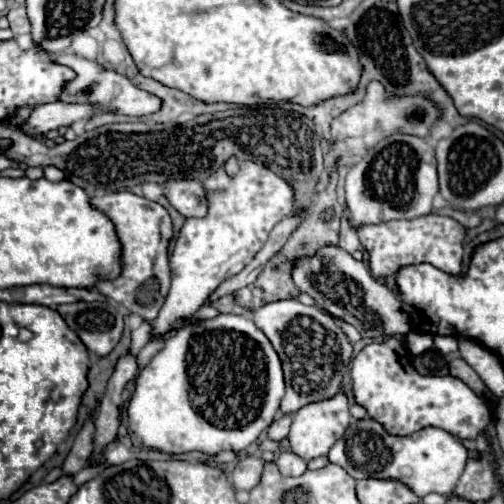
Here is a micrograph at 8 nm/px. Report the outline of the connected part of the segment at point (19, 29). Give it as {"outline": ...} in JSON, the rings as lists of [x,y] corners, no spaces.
{"outline":[[[14,8],[8,12],[8,20],[10,20],[10,30],[18,36],[18,34],[28,34],[30,32],[30,22],[26,16],[24,8]]]}

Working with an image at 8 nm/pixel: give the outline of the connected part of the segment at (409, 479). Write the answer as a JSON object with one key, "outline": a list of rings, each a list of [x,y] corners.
{"outline":[[[362,418],[350,422],[344,436],[330,448],[326,458],[332,464],[342,466],[354,480],[398,480],[406,484],[416,496],[426,496],[430,492],[452,492],[466,466],[468,450],[456,436],[434,426],[422,428],[410,436],[392,436],[380,422]]]}

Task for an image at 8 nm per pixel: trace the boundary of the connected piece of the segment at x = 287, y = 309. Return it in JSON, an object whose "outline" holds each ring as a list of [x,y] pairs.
{"outline":[[[278,300],[258,308],[254,324],[268,336],[282,360],[286,378],[286,394],[280,404],[282,414],[294,414],[304,404],[324,400],[340,390],[342,376],[352,360],[352,344],[332,316],[298,300]]]}

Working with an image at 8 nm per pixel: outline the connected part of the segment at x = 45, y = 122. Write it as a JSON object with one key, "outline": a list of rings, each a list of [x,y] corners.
{"outline":[[[44,104],[40,108],[34,108],[28,122],[24,122],[20,128],[24,134],[36,134],[36,132],[50,132],[60,130],[62,126],[72,126],[74,122],[92,116],[96,112],[96,106],[92,104]]]}

